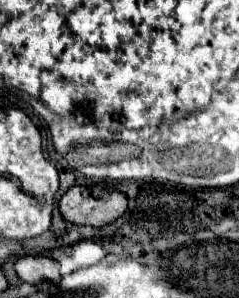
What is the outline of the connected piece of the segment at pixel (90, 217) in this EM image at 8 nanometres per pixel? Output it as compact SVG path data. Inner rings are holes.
M72 186L60 200L58 210L66 222L106 226L118 220L126 210L126 196L118 190L104 192L100 198L92 198L92 190L84 186Z

